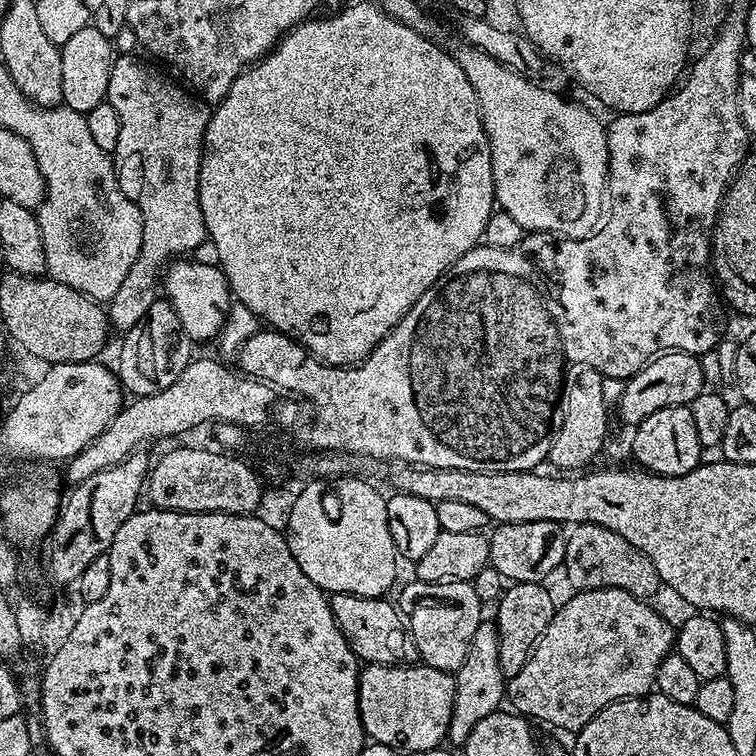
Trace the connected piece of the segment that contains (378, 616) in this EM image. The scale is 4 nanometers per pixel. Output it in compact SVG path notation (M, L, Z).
M340 594L331 601L331 605L341 634L348 639L348 644L357 660L365 665L400 666L411 661L408 660L411 656L417 655L416 644L408 634L405 621L402 616L400 620L395 606L388 601L388 598L365 598Z

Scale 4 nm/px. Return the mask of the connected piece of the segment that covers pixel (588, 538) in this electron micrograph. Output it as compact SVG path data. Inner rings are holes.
M577 524L567 533L568 545L564 551L563 566L577 590L590 588L625 588L630 594L652 598L661 587L660 576L640 549L630 546L626 538L597 524Z

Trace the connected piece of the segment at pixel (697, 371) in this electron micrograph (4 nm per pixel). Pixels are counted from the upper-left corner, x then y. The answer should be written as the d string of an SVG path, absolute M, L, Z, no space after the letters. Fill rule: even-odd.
M661 352L649 360L646 367L638 370L638 374L629 376L623 388L619 393L620 416L629 426L635 426L663 408L690 406L698 394L706 391L706 381L700 357L691 356L689 352Z

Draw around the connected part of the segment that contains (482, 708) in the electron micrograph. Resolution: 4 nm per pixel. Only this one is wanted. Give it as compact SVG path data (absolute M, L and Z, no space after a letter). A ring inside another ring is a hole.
M481 623L480 629L474 634L470 650L466 654L466 662L457 672L456 689L454 690L454 710L448 727L447 743L462 746L466 738L470 738L470 730L482 722L492 712L497 711L506 700L506 677L500 659L498 646L500 637L491 623ZM501 703L501 704L500 704Z

